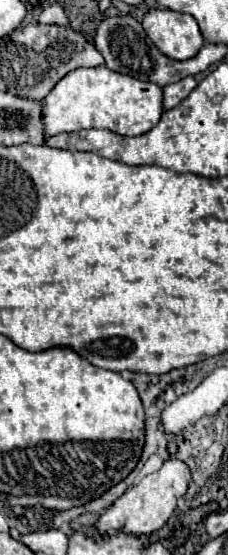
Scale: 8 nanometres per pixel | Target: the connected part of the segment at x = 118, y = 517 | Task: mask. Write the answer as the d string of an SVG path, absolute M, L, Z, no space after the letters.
M168 459L156 473L150 473L142 477L136 485L126 489L96 521L96 529L100 535L112 535L118 531L124 531L128 535L150 535L152 531L158 531L174 513L176 501L186 493L190 483L190 469L178 461Z

